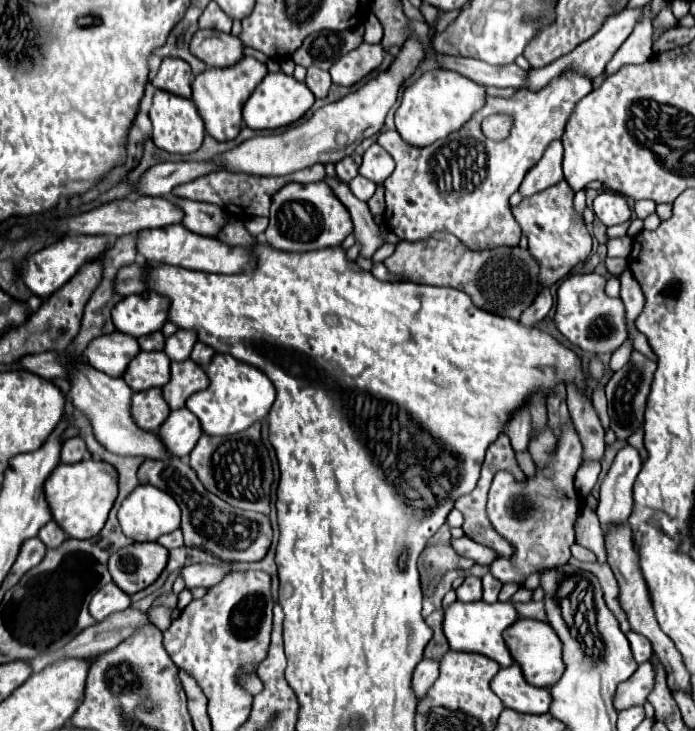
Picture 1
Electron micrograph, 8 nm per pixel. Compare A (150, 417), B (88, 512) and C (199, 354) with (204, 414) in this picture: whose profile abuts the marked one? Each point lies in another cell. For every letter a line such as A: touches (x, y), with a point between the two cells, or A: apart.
A: apart
B: apart
C: touches (210, 360)

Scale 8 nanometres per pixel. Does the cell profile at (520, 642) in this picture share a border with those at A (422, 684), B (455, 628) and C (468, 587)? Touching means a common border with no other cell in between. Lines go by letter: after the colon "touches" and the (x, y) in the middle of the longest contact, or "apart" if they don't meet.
A: apart
B: touches (506, 642)
C: apart

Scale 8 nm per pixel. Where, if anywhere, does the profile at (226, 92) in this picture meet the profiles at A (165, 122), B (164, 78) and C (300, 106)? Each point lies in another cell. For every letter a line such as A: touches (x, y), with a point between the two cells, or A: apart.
A: touches (199, 114)
B: touches (190, 86)
C: touches (249, 97)

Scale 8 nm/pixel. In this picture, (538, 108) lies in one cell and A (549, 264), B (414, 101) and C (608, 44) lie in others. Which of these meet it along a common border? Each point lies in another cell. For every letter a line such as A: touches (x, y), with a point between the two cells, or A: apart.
A: touches (516, 220)
B: touches (440, 138)
C: touches (555, 79)

